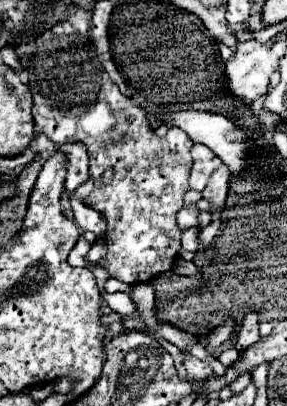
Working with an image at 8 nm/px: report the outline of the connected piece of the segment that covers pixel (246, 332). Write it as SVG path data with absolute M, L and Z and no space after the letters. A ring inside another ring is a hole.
M250 311L250 313L244 315L242 325L240 325L240 329L238 329L238 339L236 339L236 343L234 343L234 347L236 347L238 351L248 349L250 345L254 345L254 343L260 339L258 325L260 325L260 323L258 323L258 313L256 313L256 311Z

